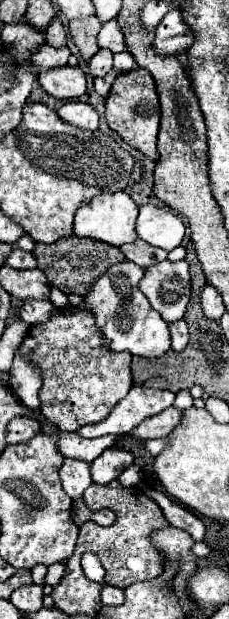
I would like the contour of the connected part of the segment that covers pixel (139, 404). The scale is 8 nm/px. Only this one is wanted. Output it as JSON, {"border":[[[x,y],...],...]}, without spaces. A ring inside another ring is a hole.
{"border":[[[133,386],[129,394],[111,410],[111,414],[97,422],[83,426],[77,430],[83,438],[97,438],[103,434],[129,434],[133,428],[137,428],[145,418],[155,416],[163,412],[165,408],[173,406],[175,392],[171,390],[155,390],[155,388],[143,388]]]}

